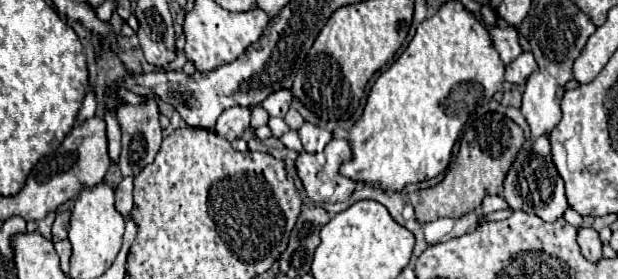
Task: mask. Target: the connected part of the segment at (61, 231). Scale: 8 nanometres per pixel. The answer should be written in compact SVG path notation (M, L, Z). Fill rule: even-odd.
M65 210L65 212L57 212L57 218L53 222L53 242L59 242L59 240L65 240L67 238L67 228L69 228L69 218L71 214Z

